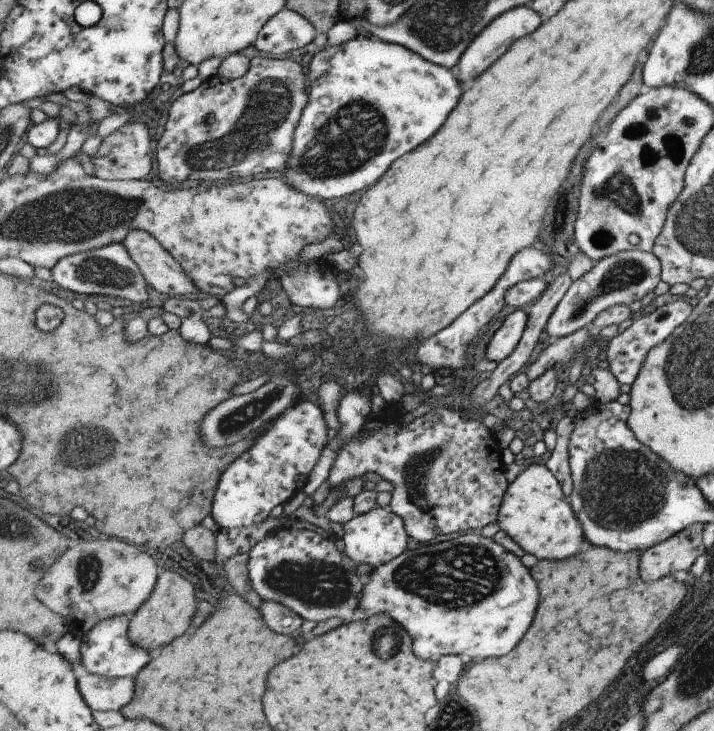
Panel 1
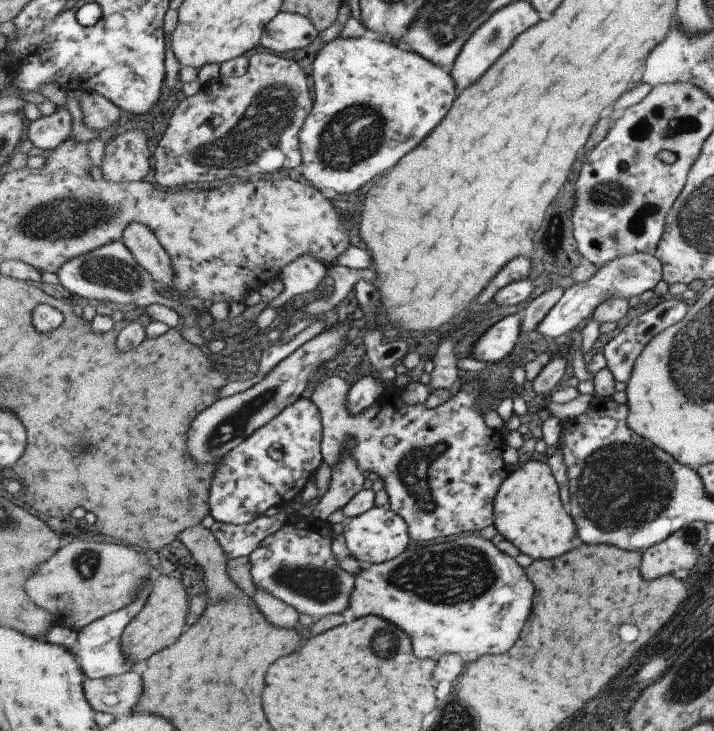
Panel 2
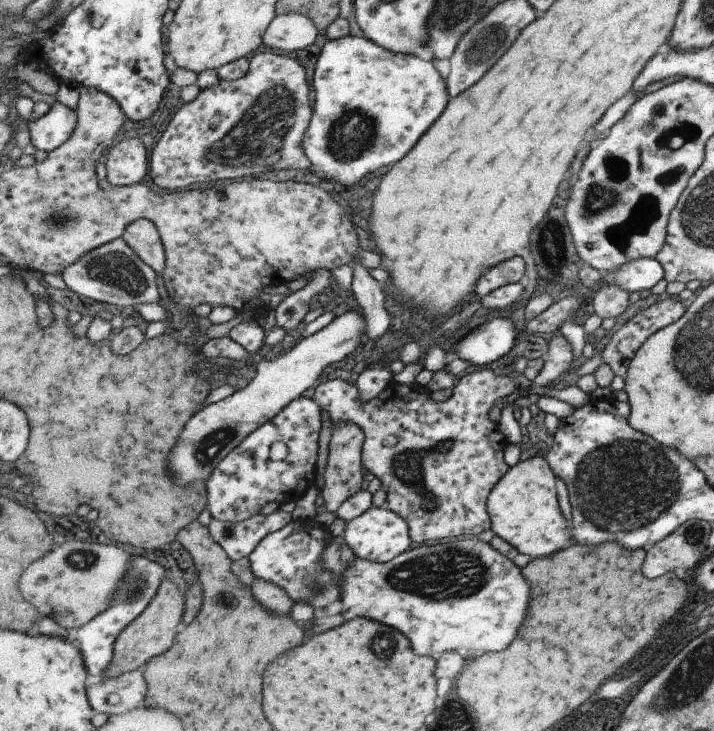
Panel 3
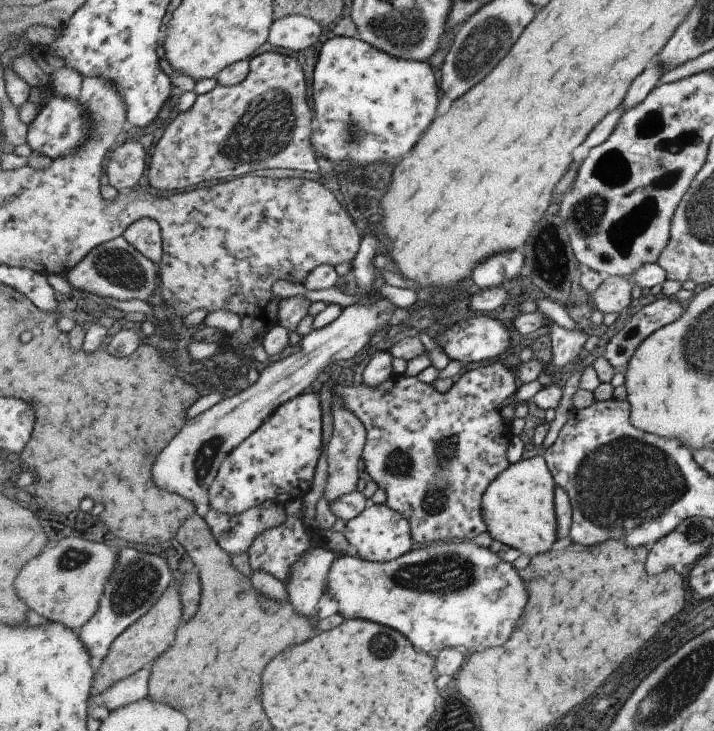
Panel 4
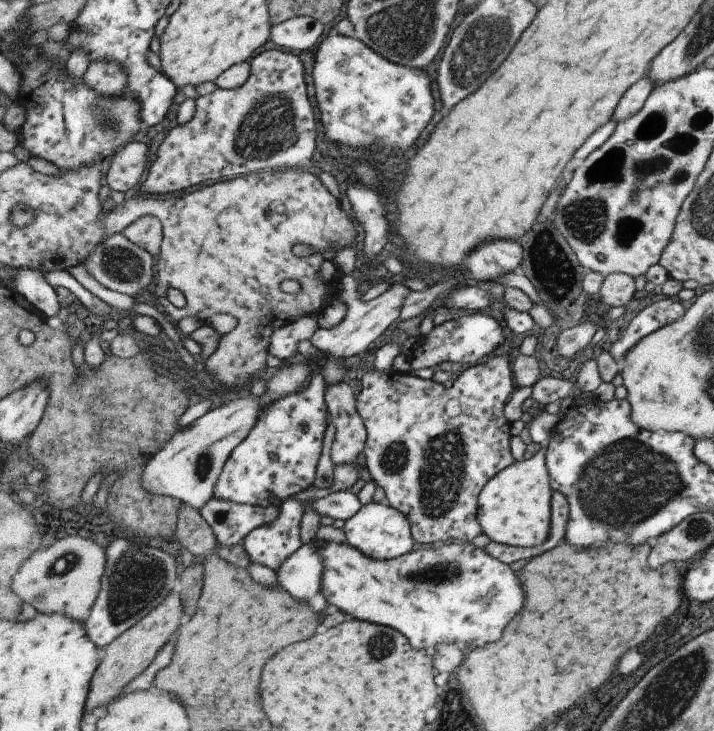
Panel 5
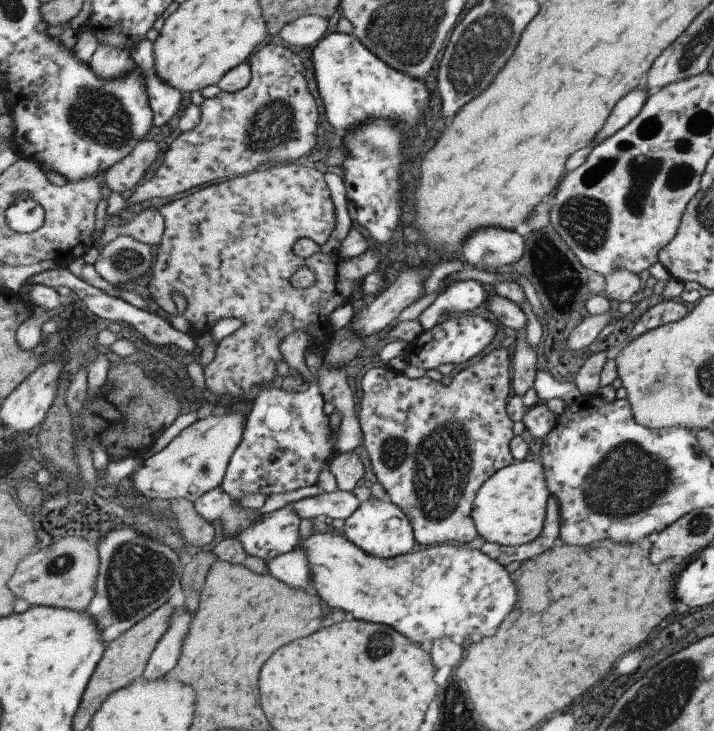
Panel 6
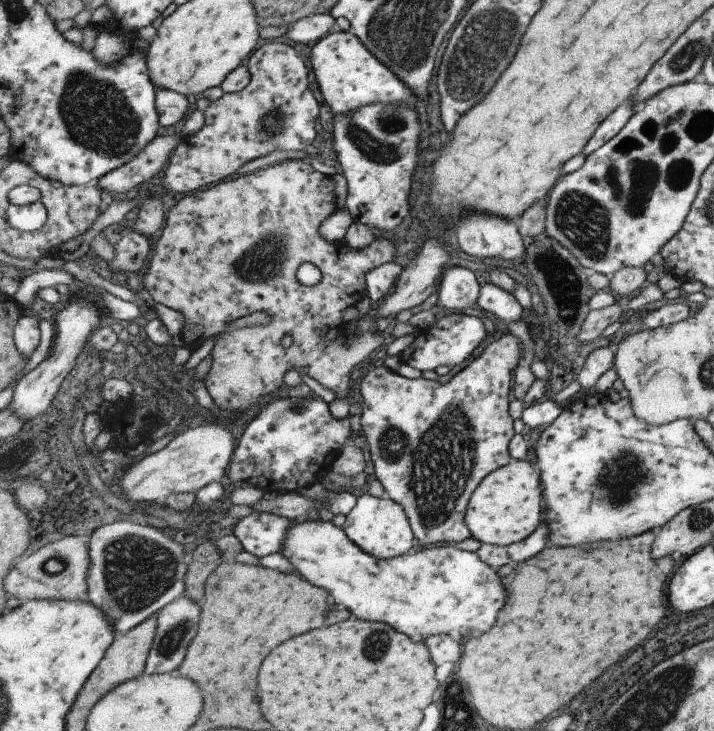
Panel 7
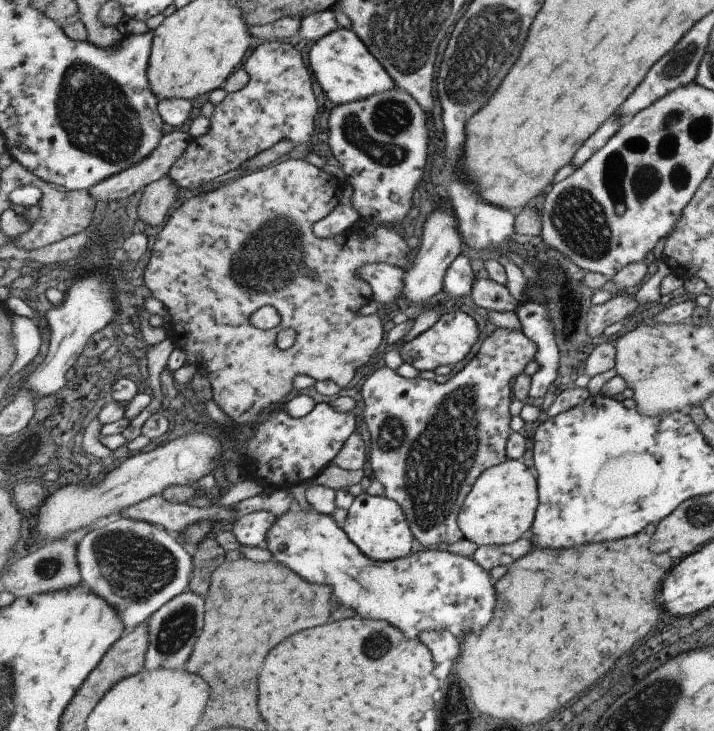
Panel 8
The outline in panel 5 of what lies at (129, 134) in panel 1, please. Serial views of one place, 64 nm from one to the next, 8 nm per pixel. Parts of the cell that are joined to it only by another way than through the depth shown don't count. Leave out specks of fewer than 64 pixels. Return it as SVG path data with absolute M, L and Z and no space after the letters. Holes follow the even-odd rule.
M133 141L113 156L106 173L106 180L112 190L127 192L139 184L149 164L149 146Z

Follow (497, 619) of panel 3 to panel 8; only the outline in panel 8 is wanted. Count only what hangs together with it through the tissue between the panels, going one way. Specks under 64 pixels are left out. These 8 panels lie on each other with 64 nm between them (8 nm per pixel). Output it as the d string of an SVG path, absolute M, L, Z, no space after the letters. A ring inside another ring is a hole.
M293 502L291 510L277 517L275 526L267 536L268 551L275 554L277 562L289 566L297 574L307 578L309 582L317 584L331 584L335 586L337 598L355 608L359 615L367 619L391 622L399 626L409 638L417 638L423 630L443 630L453 624L463 624L463 632L483 630L491 620L497 604L496 581L477 561L456 555L450 551L439 551L437 548L428 548L400 558L399 560L381 562L369 558L360 548L352 542L346 531L335 522L332 514L321 514L315 509L303 510L297 502Z

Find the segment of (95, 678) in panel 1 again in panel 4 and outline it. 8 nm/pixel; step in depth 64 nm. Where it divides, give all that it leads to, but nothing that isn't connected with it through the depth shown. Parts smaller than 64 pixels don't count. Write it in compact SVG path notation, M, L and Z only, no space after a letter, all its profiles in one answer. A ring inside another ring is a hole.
M151 666L142 668L138 673L119 681L117 685L99 695L91 694L92 706L103 706L111 713L116 708L141 700L149 694L149 678Z

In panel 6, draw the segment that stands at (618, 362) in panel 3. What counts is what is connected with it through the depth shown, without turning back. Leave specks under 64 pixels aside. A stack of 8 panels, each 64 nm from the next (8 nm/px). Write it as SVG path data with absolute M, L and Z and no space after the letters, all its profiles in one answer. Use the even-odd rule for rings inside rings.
M675 299L665 300L659 304L649 308L633 326L631 336L626 342L631 342L647 332L659 329L660 327L672 324L681 320L687 315L688 310L681 302Z

